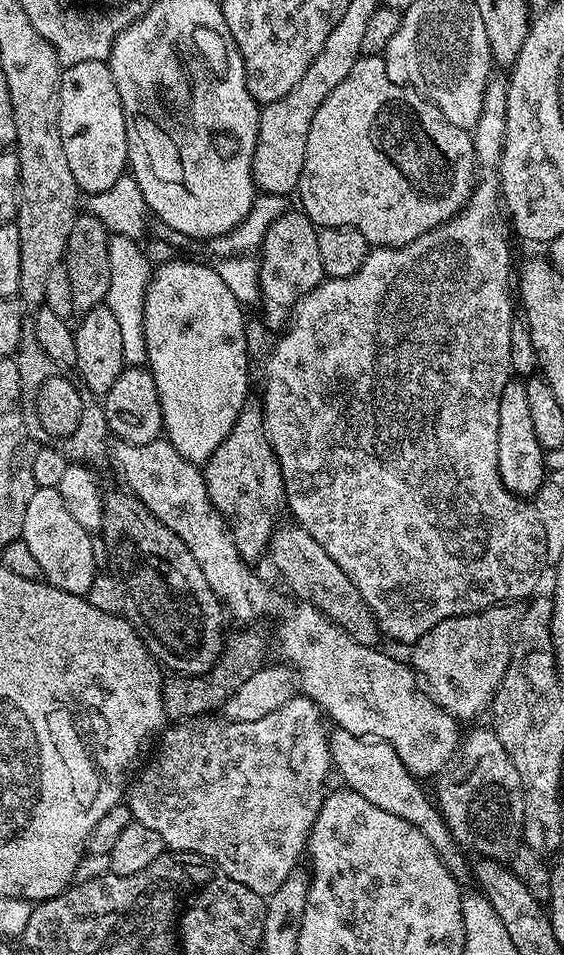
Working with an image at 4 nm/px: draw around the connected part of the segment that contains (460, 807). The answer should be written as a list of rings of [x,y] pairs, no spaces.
[[[491,727],[476,728],[463,737],[460,751],[454,763],[435,777],[436,792],[434,799],[448,824],[457,844],[469,853],[477,852],[480,858],[491,858],[501,862],[507,861],[517,848],[521,847],[524,835],[524,799],[522,798],[522,778],[510,762],[510,754],[498,742]]]

